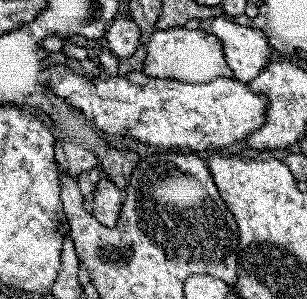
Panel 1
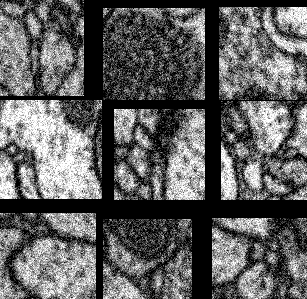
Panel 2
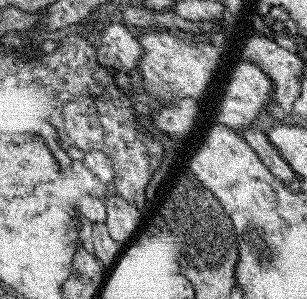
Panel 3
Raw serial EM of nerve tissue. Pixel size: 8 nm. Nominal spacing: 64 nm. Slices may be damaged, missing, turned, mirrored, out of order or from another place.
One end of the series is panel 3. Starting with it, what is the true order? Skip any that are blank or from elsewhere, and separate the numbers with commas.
3, 2, 1

